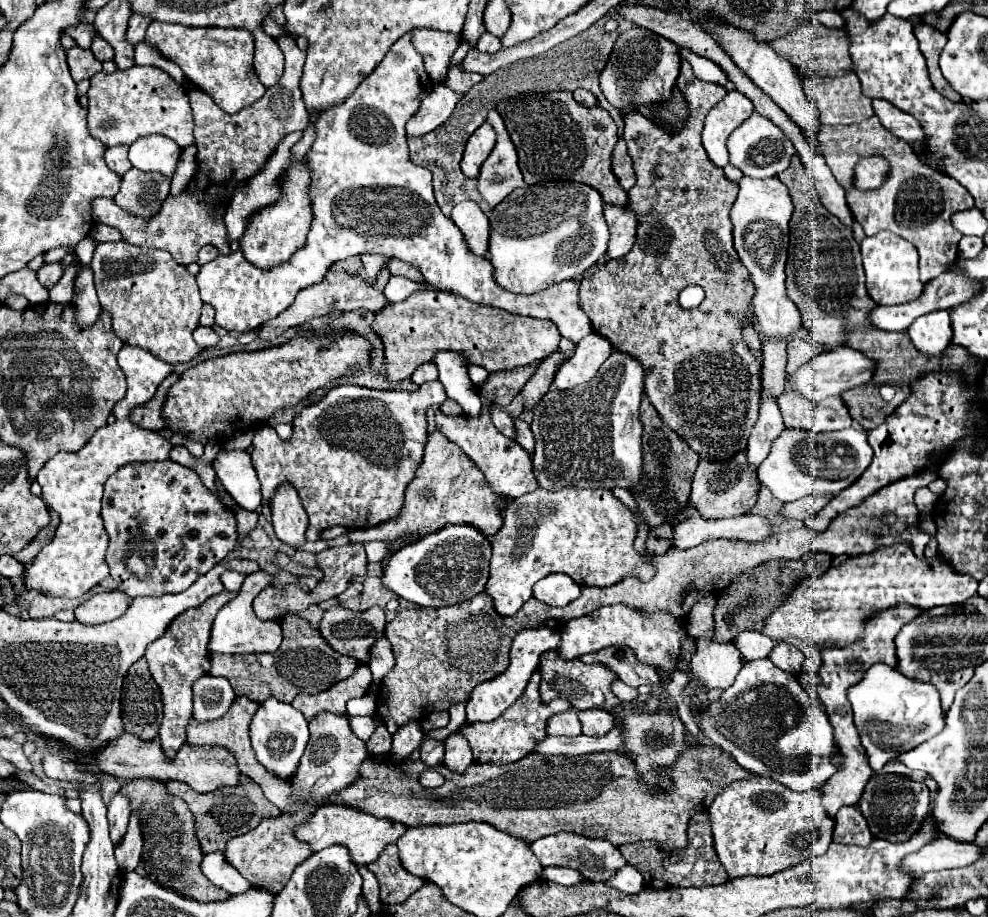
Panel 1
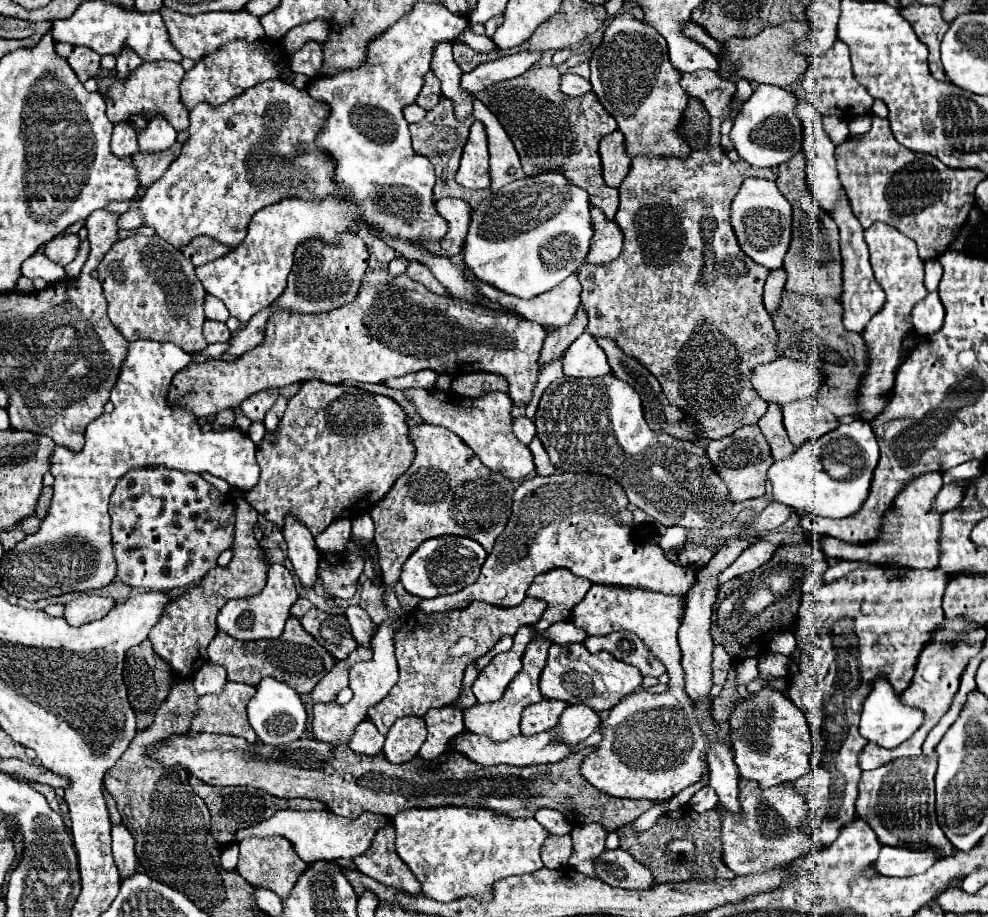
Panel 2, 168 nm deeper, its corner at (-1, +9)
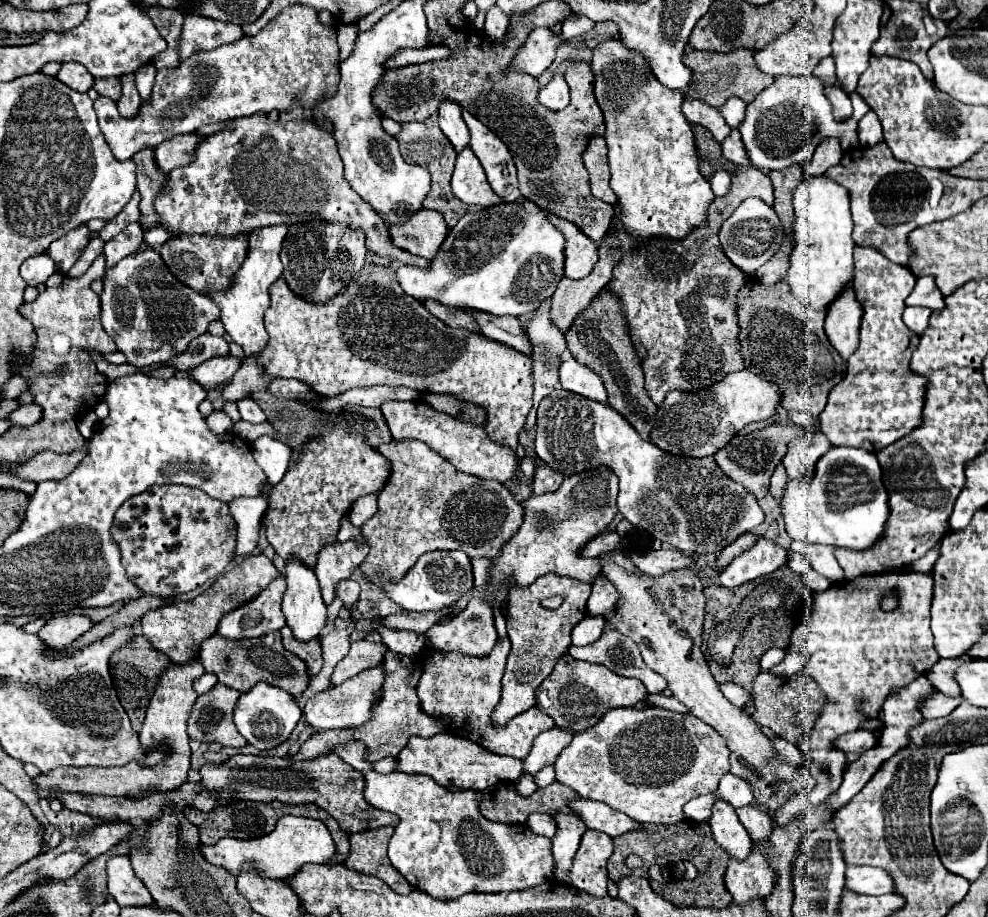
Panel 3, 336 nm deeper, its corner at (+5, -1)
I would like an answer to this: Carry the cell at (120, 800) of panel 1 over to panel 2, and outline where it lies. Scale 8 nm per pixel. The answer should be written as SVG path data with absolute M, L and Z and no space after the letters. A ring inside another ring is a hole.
M120 823L112 827L112 855L120 877L130 877L138 871L138 857L134 853L134 837Z

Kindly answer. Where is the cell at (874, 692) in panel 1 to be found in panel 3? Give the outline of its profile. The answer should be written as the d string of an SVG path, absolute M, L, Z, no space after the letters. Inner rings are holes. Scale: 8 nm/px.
M856 729L854 733L846 733L836 741L836 747L842 749L846 755L860 755L866 749L872 749L878 745L878 735L872 729Z

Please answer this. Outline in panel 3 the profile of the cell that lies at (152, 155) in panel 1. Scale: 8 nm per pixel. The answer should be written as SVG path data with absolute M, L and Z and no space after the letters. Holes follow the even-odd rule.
M144 65L134 73L134 77L136 77L136 89L142 97L142 103L148 103L150 95L152 95L152 87L154 87L156 67L154 65Z

